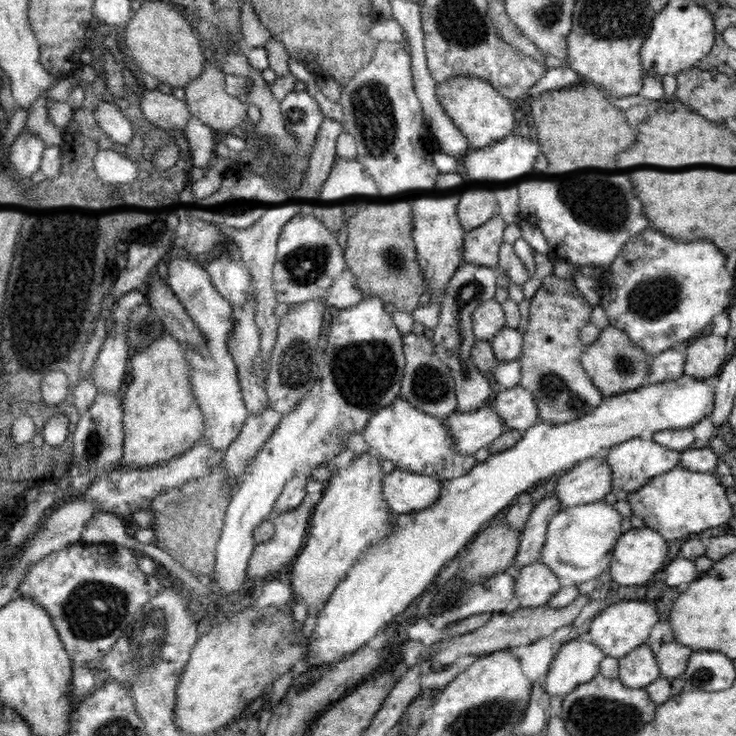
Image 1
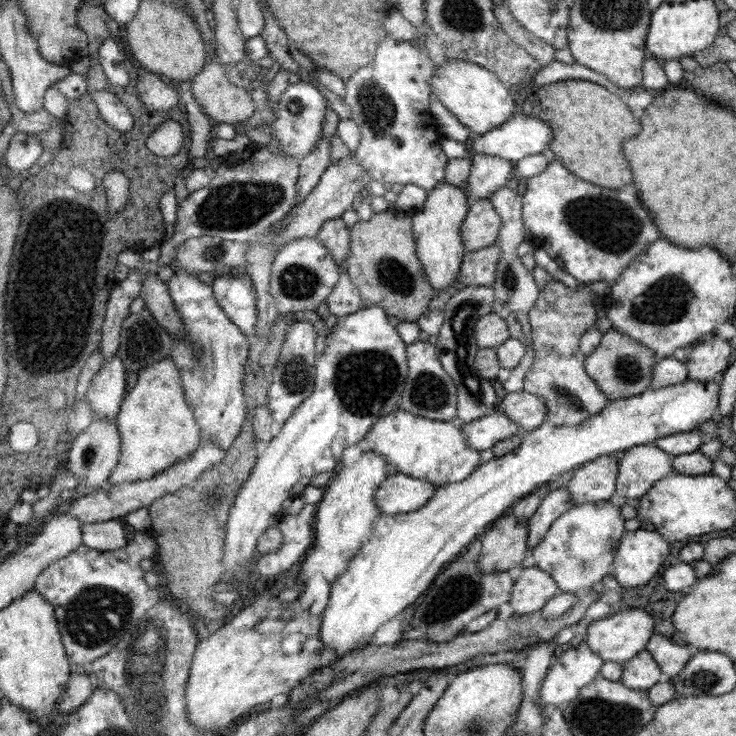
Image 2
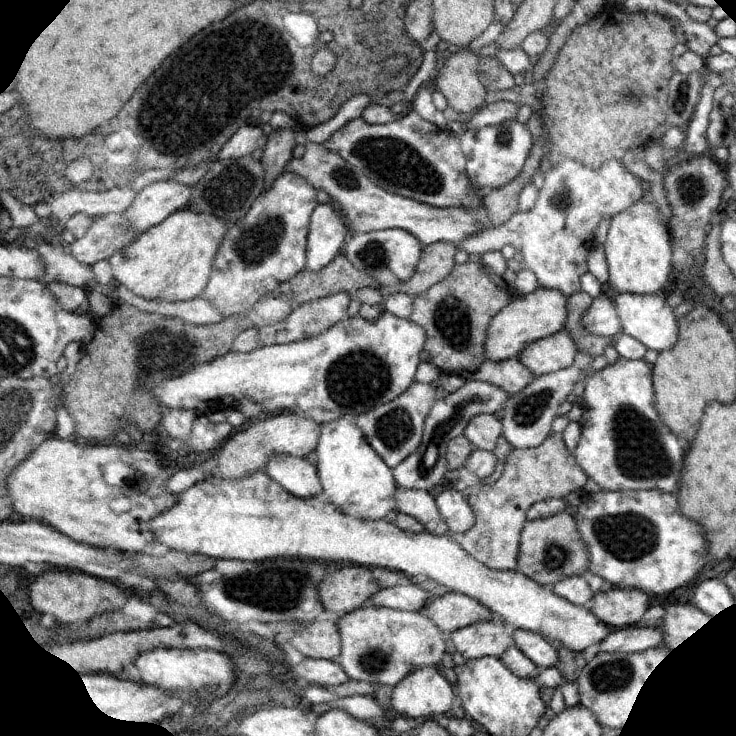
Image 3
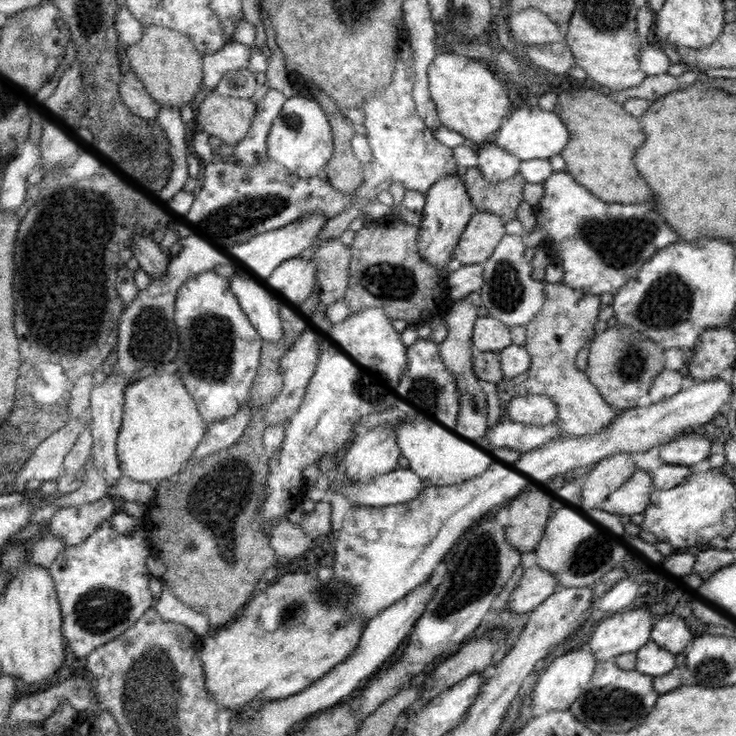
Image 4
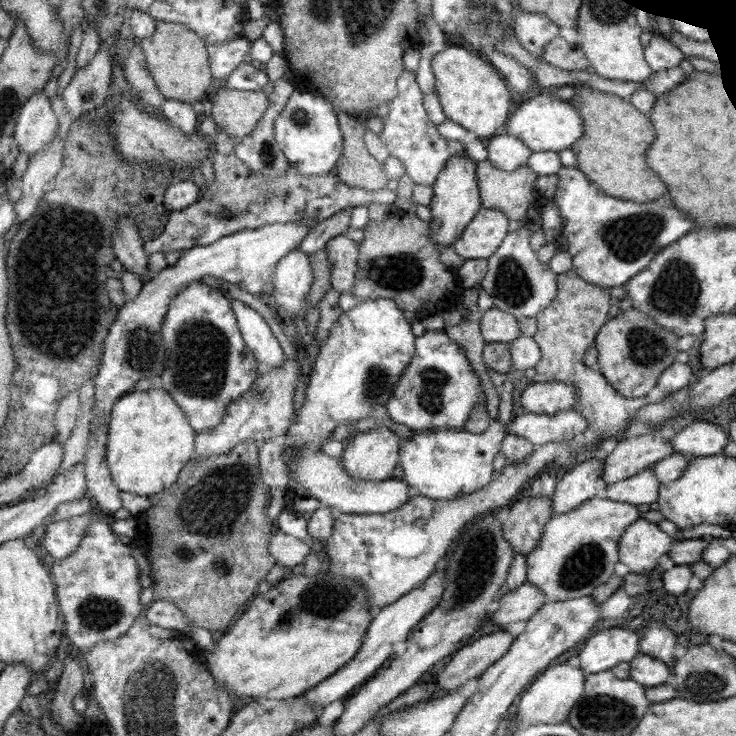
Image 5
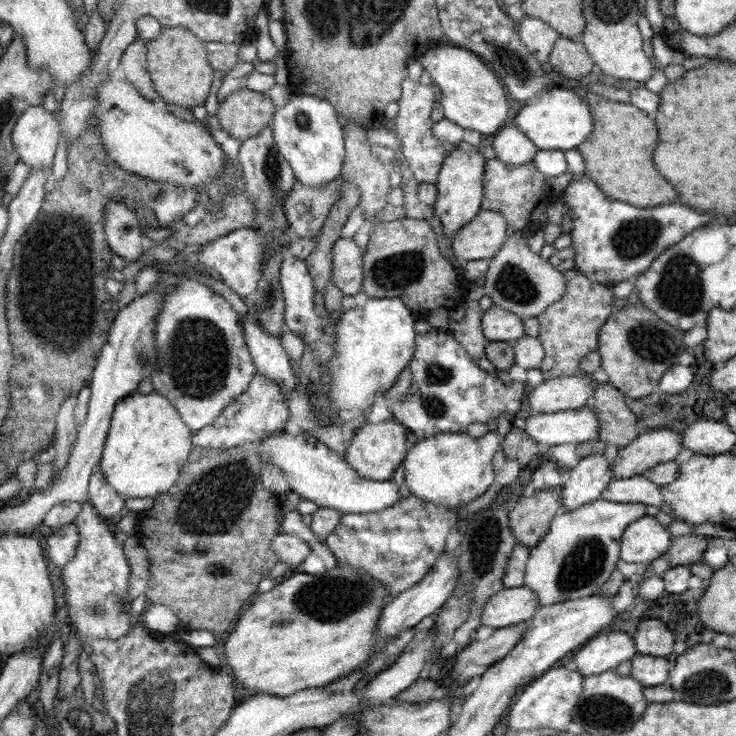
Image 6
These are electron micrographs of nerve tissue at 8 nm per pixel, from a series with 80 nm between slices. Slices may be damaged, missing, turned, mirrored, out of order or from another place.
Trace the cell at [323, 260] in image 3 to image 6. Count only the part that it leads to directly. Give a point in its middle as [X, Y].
[271, 360]

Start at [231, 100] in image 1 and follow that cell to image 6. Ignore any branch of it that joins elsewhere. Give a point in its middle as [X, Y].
[243, 114]

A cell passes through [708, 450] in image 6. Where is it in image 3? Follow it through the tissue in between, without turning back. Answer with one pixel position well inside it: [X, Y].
[538, 650]

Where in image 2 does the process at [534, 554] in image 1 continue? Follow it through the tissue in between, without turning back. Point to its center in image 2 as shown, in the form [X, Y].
[554, 502]

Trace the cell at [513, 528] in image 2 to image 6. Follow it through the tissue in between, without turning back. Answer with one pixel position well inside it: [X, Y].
[530, 520]

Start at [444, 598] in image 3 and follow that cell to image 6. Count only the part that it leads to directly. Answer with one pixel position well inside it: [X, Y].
[652, 448]

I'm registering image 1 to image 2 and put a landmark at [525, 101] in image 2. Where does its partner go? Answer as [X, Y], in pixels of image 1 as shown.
[525, 112]

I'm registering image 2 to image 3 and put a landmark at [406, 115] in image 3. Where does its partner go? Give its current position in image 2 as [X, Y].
[212, 165]

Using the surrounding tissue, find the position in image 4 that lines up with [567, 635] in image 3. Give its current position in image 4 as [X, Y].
[692, 419]

